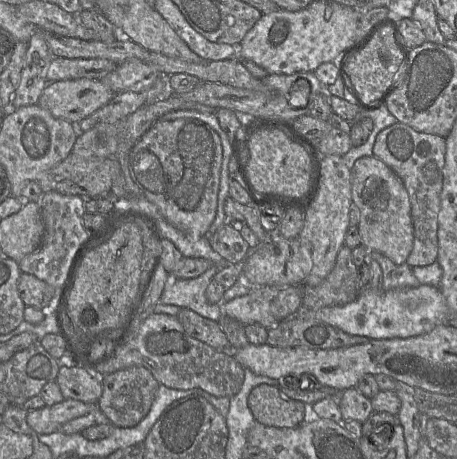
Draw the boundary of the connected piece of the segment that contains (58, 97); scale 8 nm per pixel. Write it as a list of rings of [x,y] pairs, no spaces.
[[[79,78],[47,83],[38,105],[53,117],[80,122],[109,103],[114,92],[101,80]]]

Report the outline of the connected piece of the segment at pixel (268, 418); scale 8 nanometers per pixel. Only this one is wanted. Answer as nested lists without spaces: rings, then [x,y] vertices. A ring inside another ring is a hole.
[[[260,384],[254,387],[247,401],[256,421],[264,426],[294,428],[313,415],[312,405],[287,397],[274,385]]]

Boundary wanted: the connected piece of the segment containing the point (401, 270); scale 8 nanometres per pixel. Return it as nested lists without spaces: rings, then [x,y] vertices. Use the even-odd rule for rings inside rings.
[[[370,252],[368,259],[376,260],[383,271],[382,290],[410,288],[421,285],[419,280],[414,276],[412,267],[407,263],[398,265],[380,252]]]

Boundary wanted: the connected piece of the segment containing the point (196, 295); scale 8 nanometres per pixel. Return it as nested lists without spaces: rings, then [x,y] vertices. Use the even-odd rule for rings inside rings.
[[[212,266],[196,278],[170,278],[159,302],[179,308],[188,308],[200,316],[218,323],[221,318],[220,304],[211,304],[206,298],[206,289],[217,272],[218,268]]]

